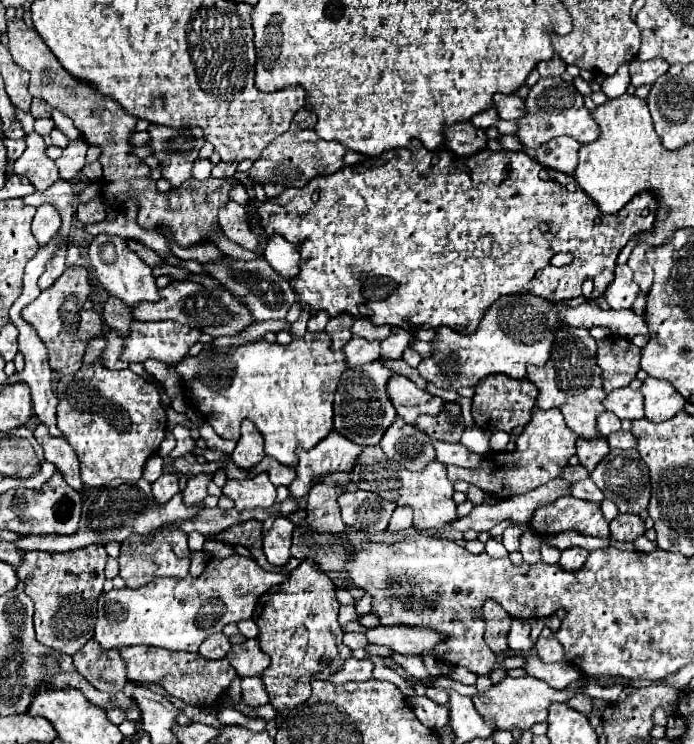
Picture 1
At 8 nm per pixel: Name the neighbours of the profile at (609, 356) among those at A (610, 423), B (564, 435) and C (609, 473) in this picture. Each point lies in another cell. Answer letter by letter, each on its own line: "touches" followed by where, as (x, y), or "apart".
A: apart
B: apart
C: apart

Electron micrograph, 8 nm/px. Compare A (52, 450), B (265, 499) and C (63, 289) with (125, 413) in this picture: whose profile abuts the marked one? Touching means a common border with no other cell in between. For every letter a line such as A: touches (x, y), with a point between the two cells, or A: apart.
A: touches (77, 458)
B: apart
C: touches (99, 358)

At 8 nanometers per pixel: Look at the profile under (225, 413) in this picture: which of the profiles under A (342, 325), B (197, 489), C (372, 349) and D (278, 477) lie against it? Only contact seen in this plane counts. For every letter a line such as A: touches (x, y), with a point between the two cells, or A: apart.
A: touches (331, 342)
B: apart
C: touches (344, 358)
D: touches (279, 461)

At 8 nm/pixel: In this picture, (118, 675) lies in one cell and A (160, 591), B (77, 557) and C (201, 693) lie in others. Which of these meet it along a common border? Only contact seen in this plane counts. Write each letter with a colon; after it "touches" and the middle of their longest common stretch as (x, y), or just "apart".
A: touches (102, 647)
B: touches (84, 645)
C: touches (125, 664)

